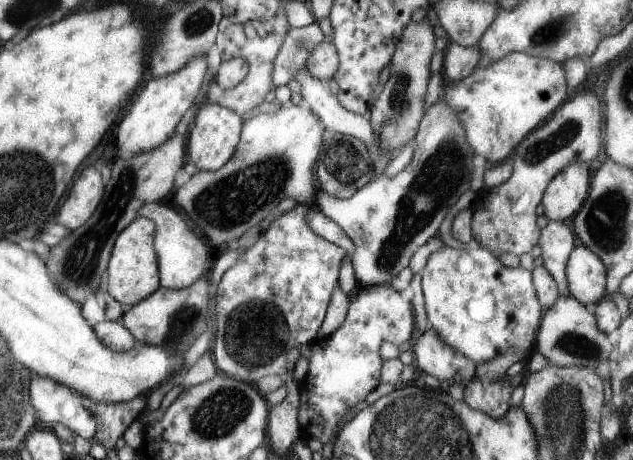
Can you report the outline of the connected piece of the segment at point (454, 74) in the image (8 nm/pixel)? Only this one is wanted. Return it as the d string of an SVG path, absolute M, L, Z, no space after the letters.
M449 42L445 49L443 77L451 84L466 78L478 65L481 49L478 43L474 46L463 47L455 42Z

